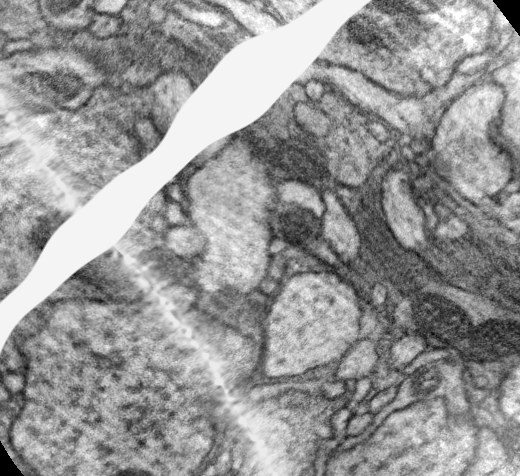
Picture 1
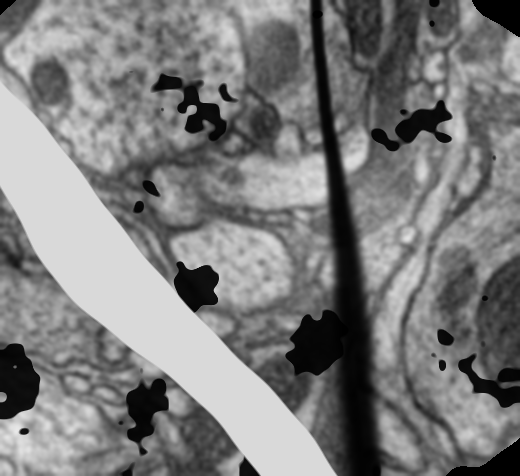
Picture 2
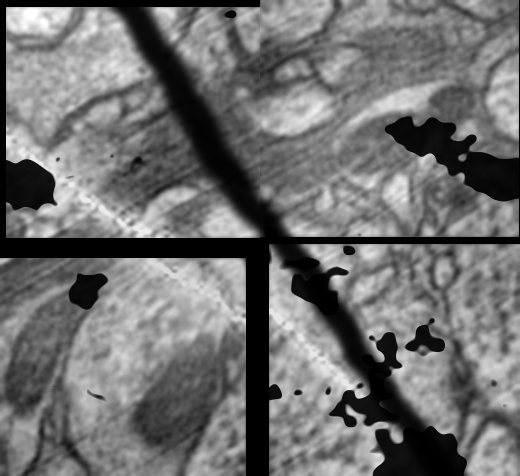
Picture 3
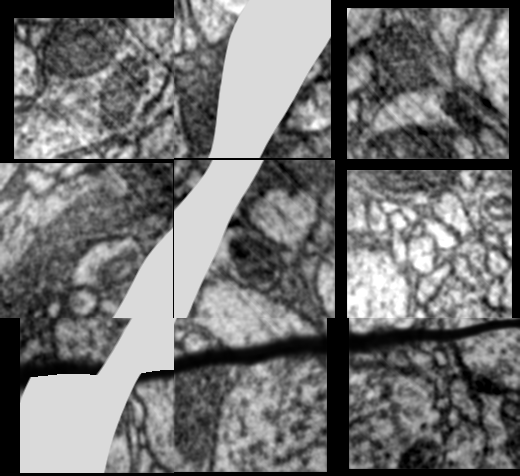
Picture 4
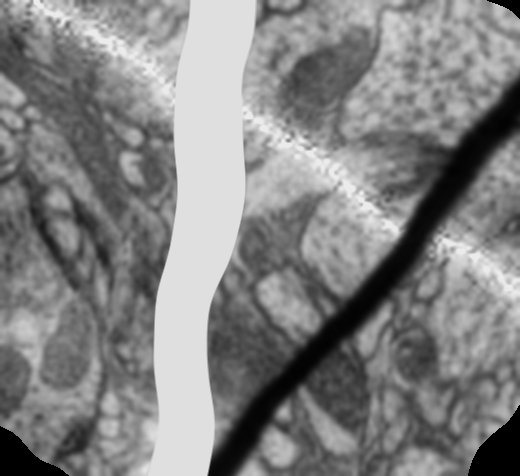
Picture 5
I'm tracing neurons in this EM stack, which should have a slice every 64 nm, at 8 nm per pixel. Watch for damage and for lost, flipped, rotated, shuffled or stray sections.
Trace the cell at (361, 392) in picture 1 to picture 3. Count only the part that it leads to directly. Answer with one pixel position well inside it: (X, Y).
(393, 232)

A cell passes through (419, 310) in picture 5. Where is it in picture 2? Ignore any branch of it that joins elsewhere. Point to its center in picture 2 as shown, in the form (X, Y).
(101, 391)

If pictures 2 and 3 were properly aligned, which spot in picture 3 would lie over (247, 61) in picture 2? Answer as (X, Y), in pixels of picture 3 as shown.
(205, 418)

